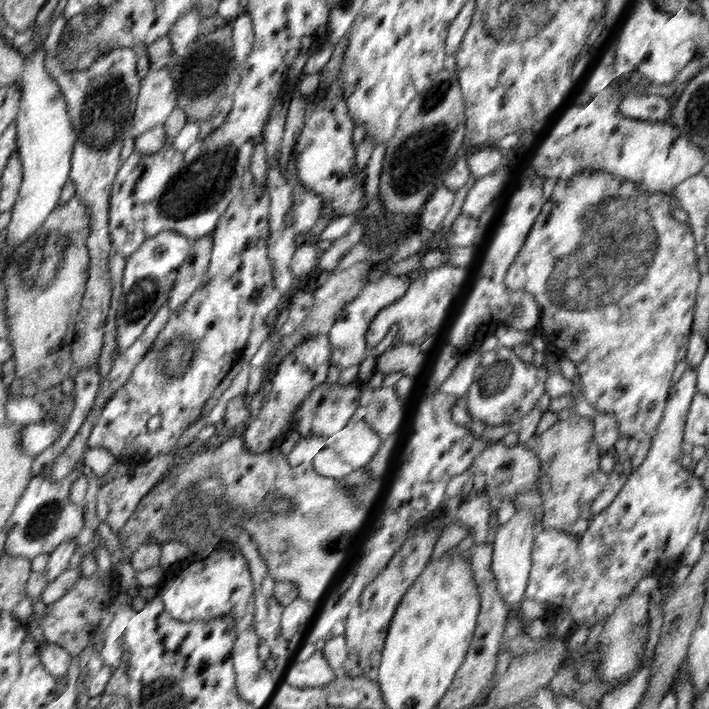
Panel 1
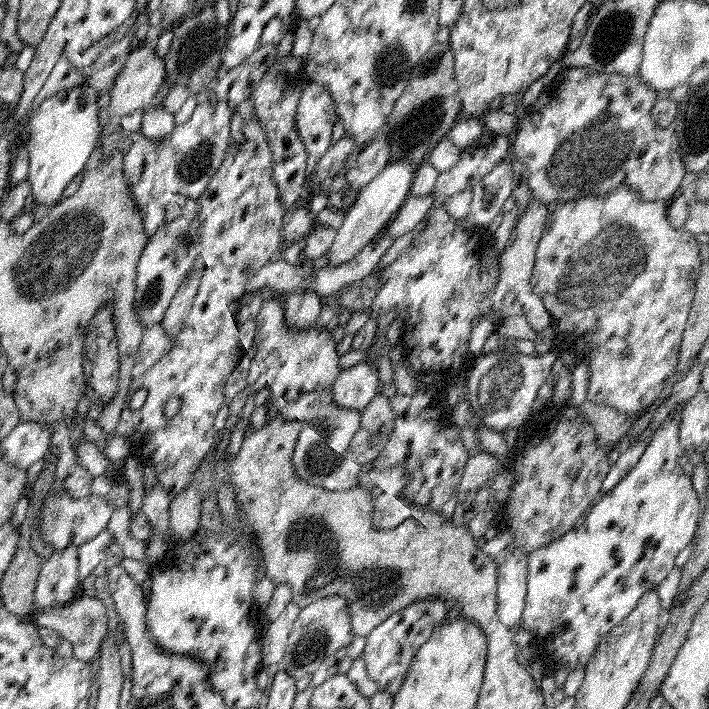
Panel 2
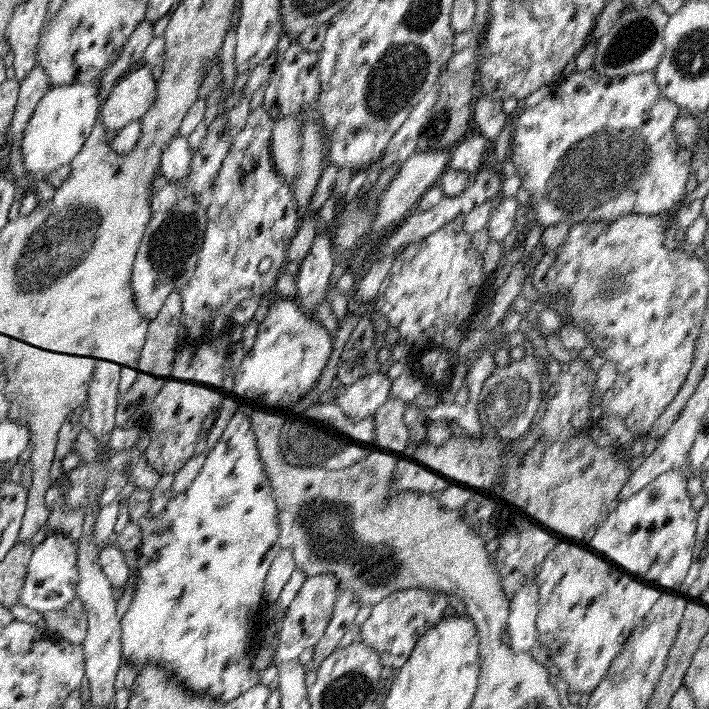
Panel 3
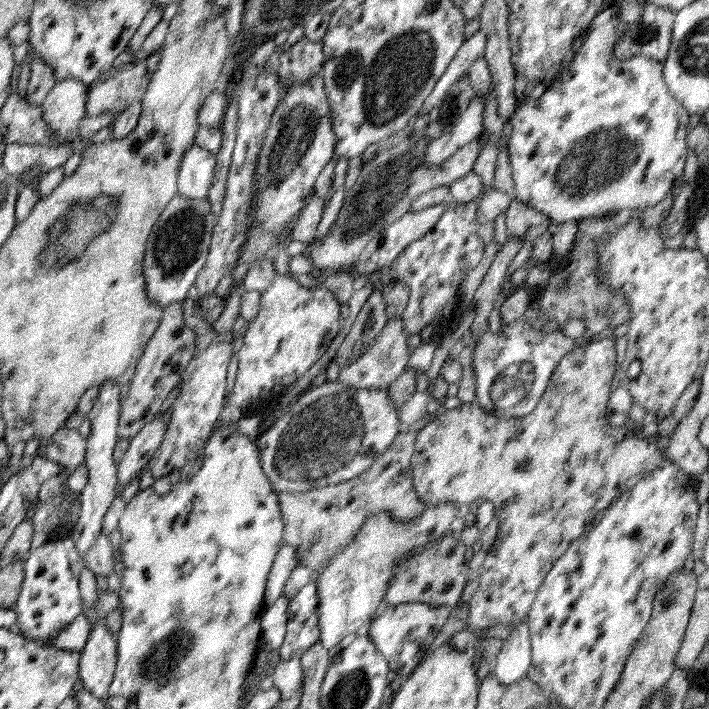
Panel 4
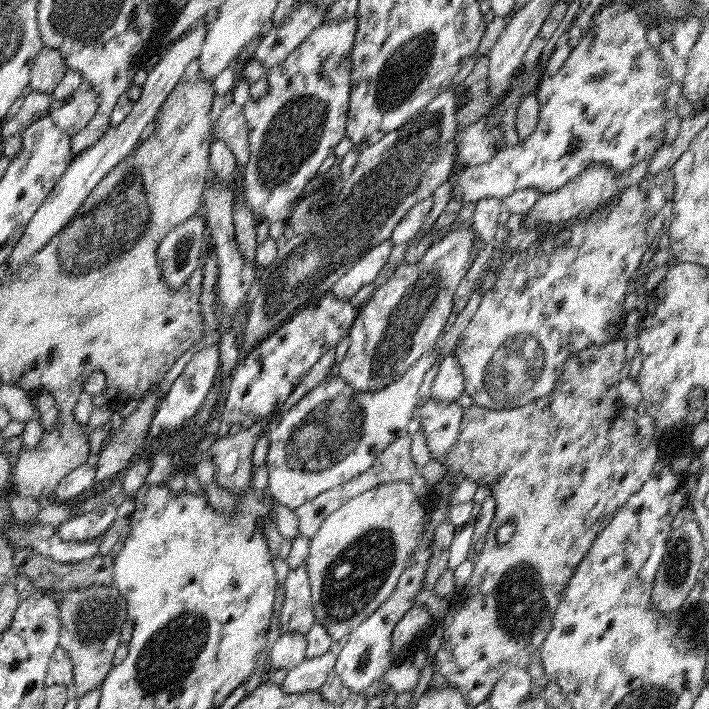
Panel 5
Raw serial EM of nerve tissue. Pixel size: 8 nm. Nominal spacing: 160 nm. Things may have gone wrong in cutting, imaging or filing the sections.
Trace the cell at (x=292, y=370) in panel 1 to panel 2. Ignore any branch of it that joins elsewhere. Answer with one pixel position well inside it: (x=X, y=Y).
(x=302, y=310)

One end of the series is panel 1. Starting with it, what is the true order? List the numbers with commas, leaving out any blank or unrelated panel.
1, 2, 3, 4, 5

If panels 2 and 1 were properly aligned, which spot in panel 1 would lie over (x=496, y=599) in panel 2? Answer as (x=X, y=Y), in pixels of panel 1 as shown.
(x=497, y=591)

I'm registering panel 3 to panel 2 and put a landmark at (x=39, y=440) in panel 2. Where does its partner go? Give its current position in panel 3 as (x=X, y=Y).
(x=34, y=425)

